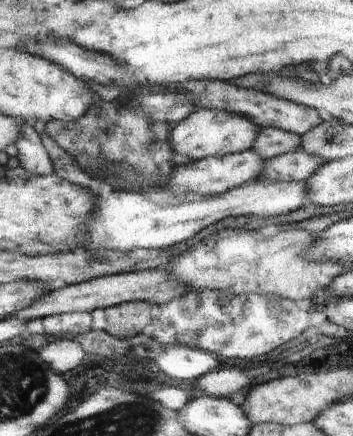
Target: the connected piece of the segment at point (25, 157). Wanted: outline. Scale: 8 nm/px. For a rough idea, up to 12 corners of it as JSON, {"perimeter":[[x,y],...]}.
{"perimeter":[[33,122],[16,142],[21,166],[35,175],[55,173]]}

